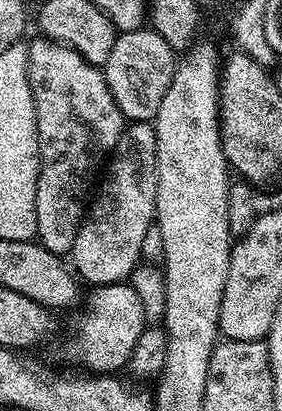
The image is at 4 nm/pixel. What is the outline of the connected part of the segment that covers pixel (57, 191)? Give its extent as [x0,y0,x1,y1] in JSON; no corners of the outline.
[26,37,125,257]

